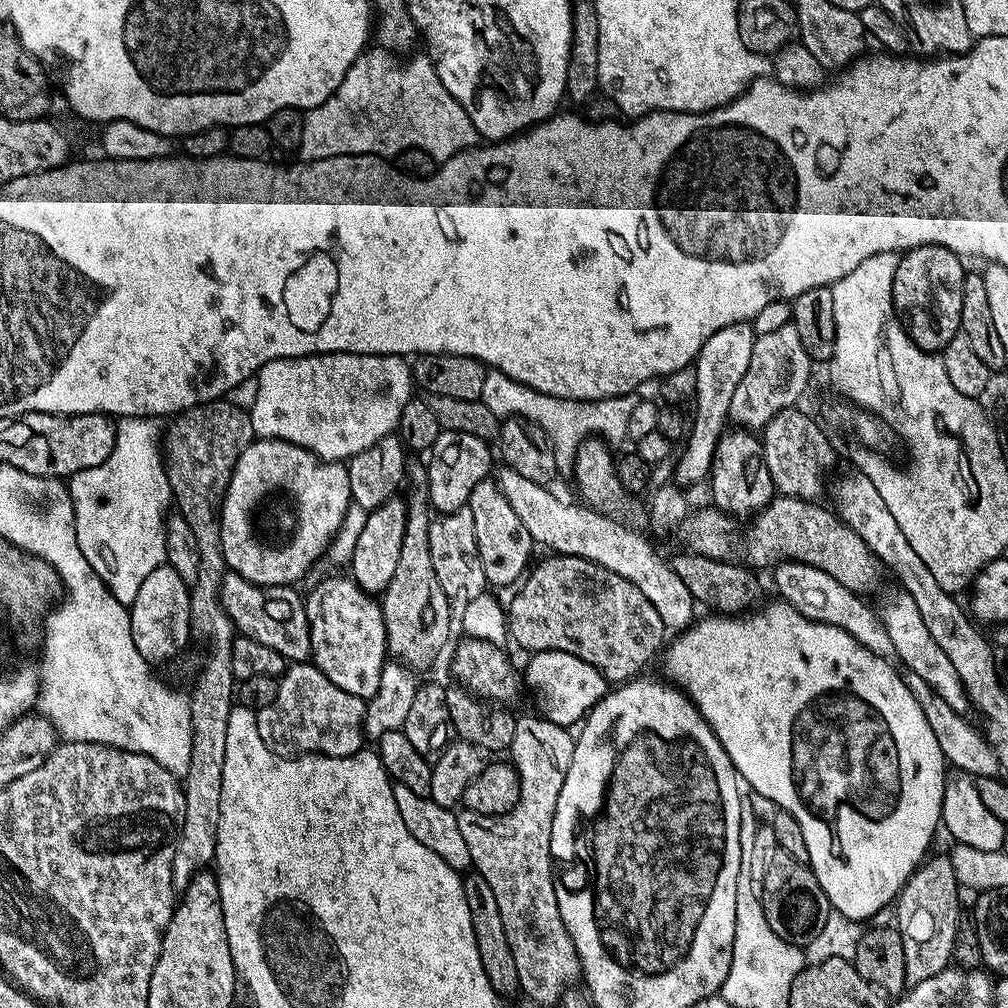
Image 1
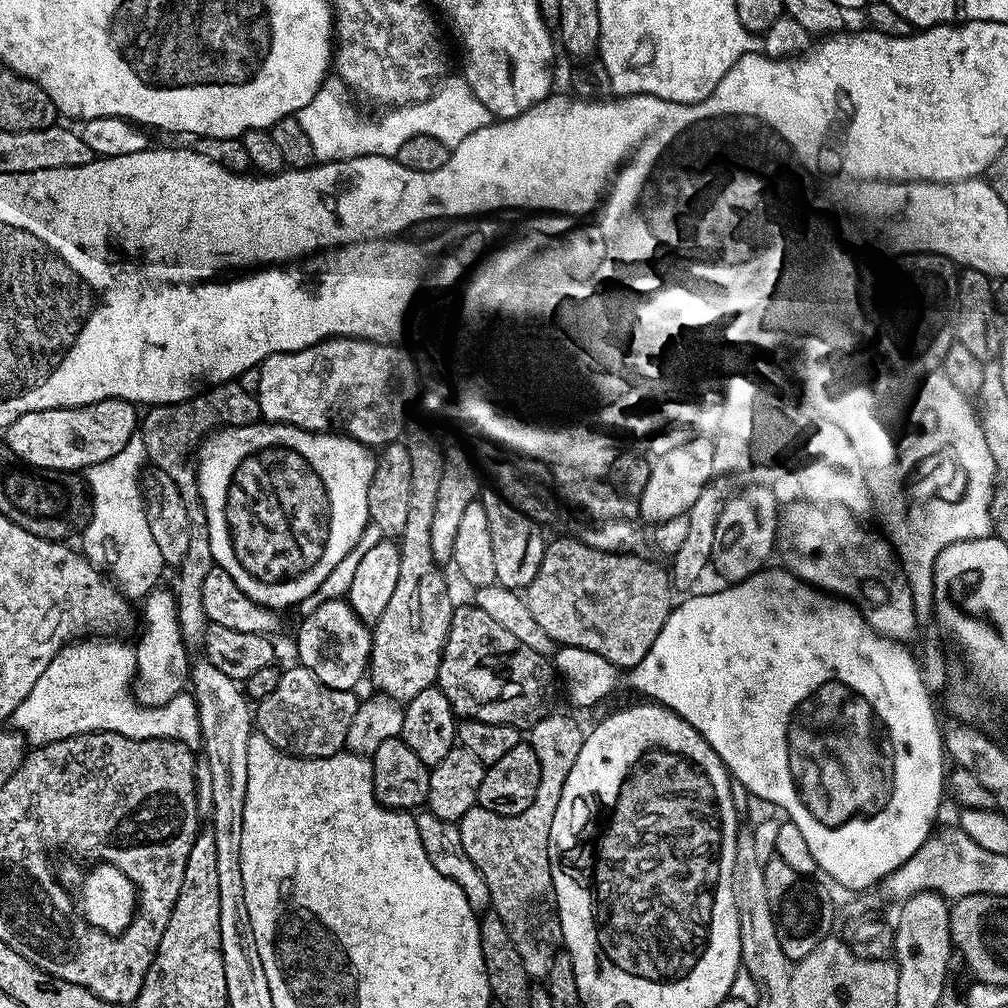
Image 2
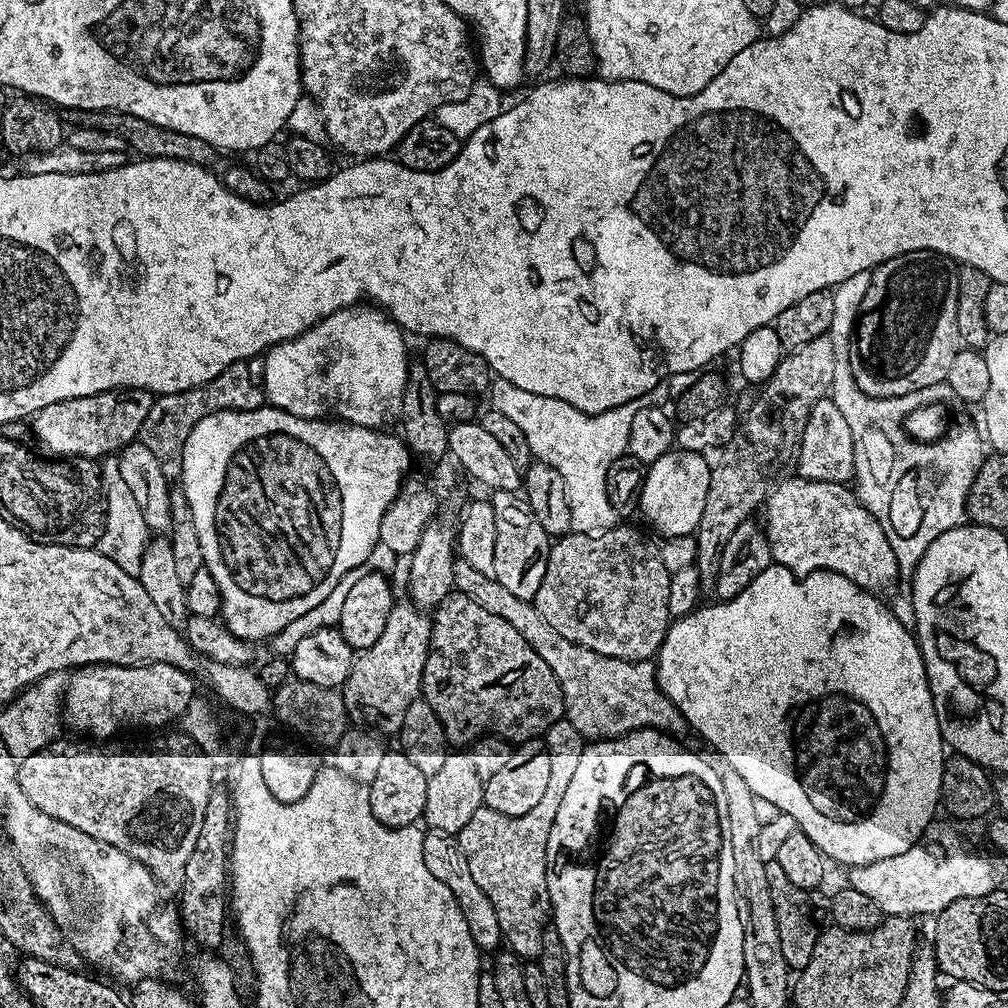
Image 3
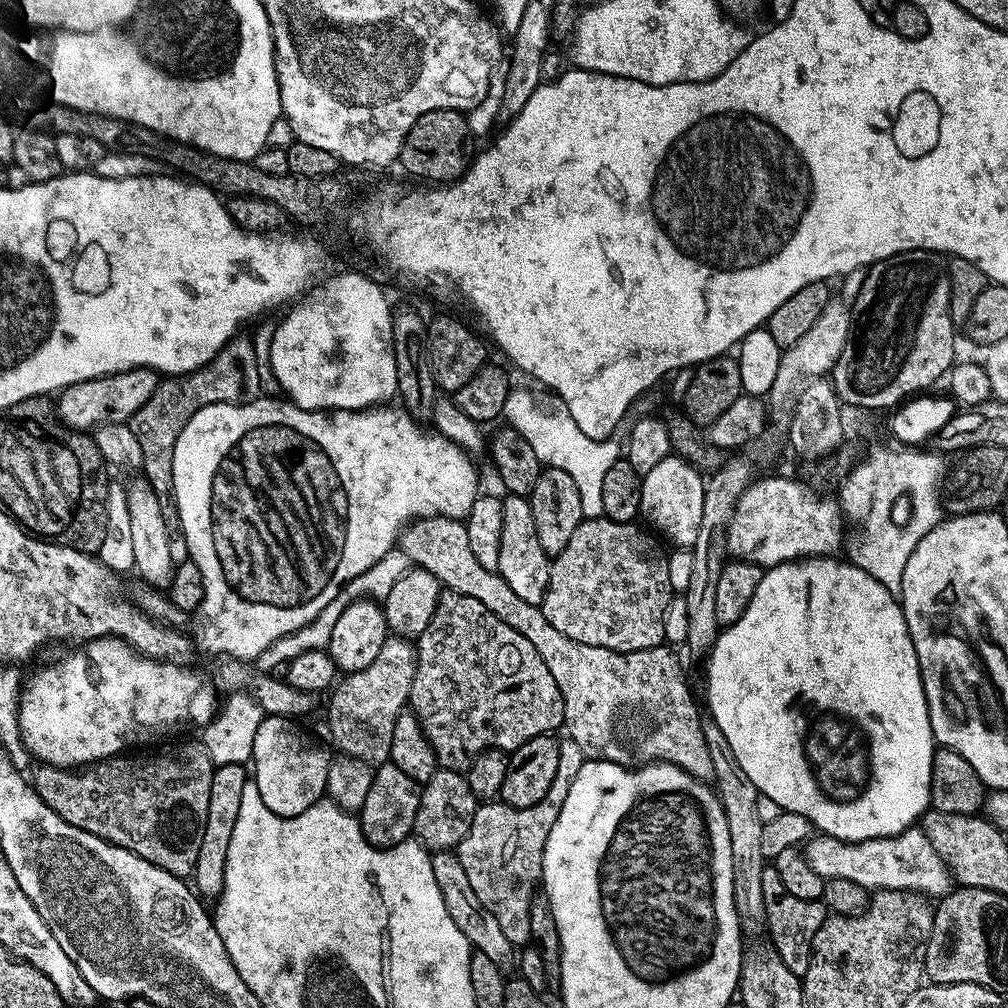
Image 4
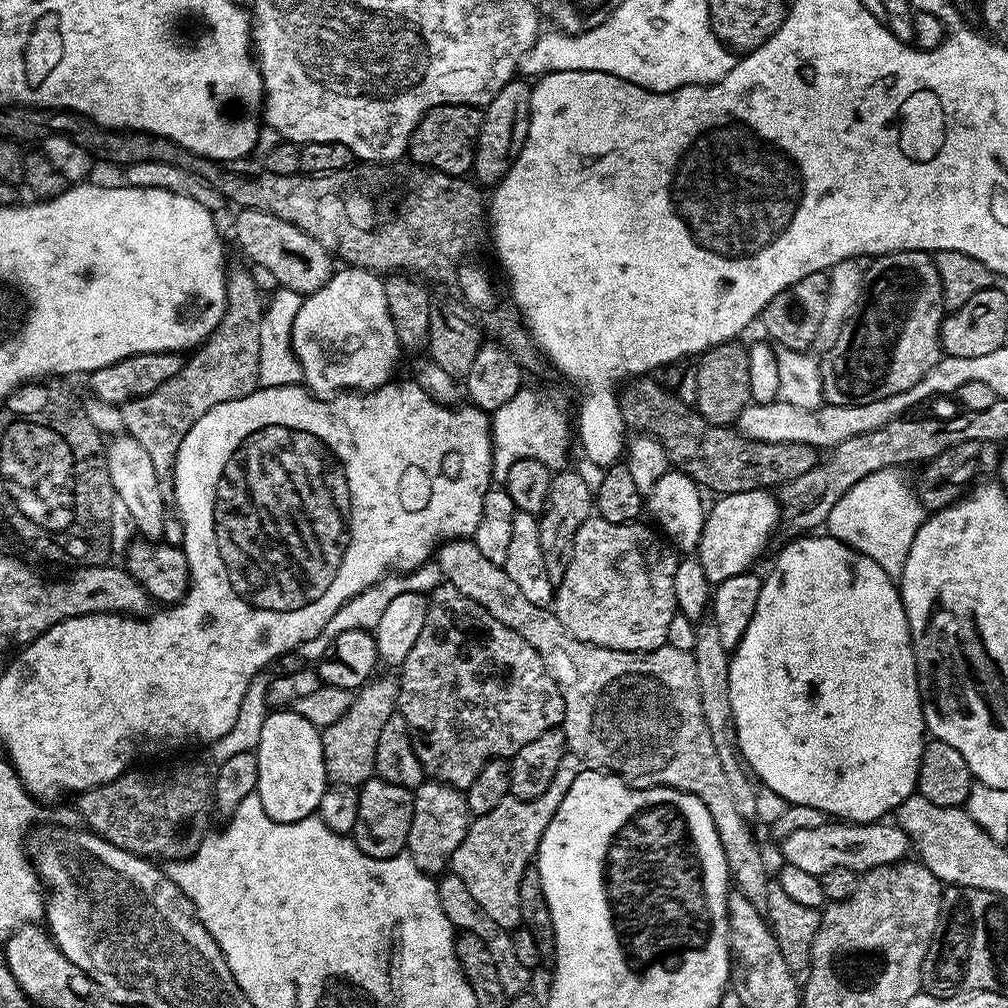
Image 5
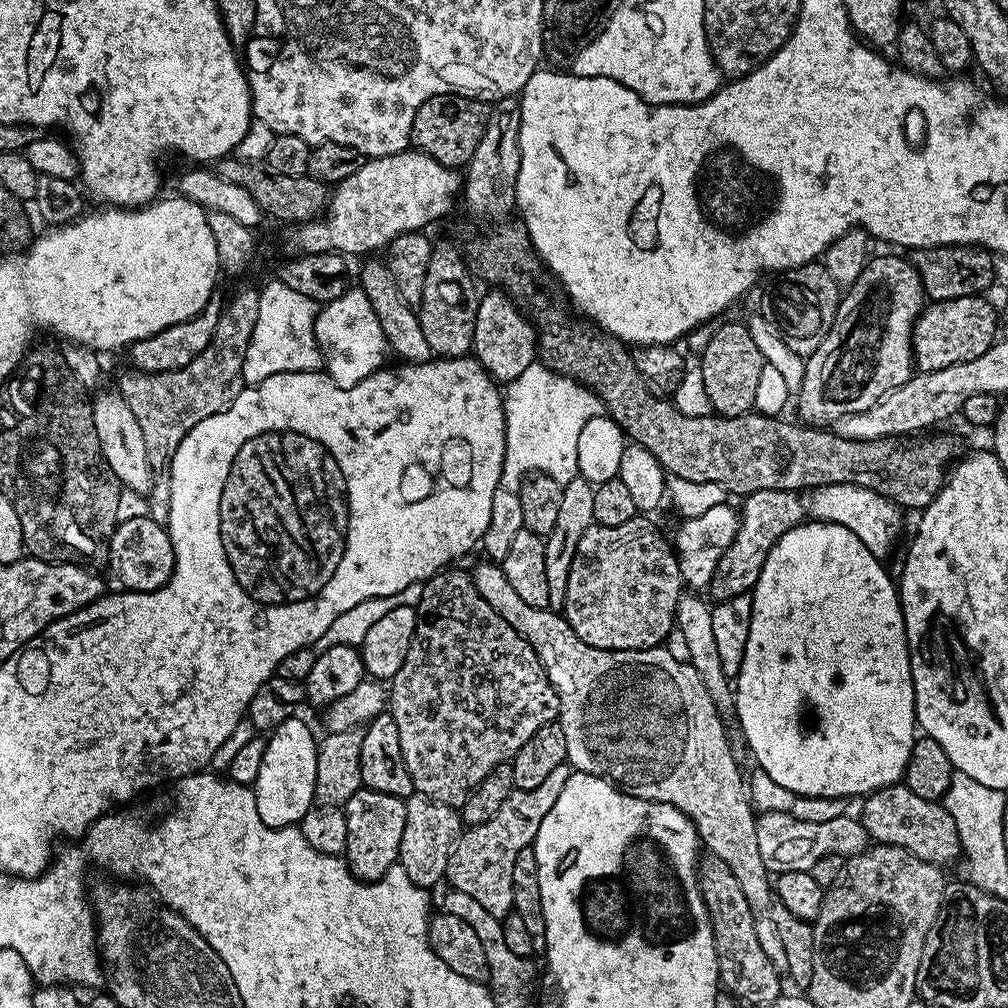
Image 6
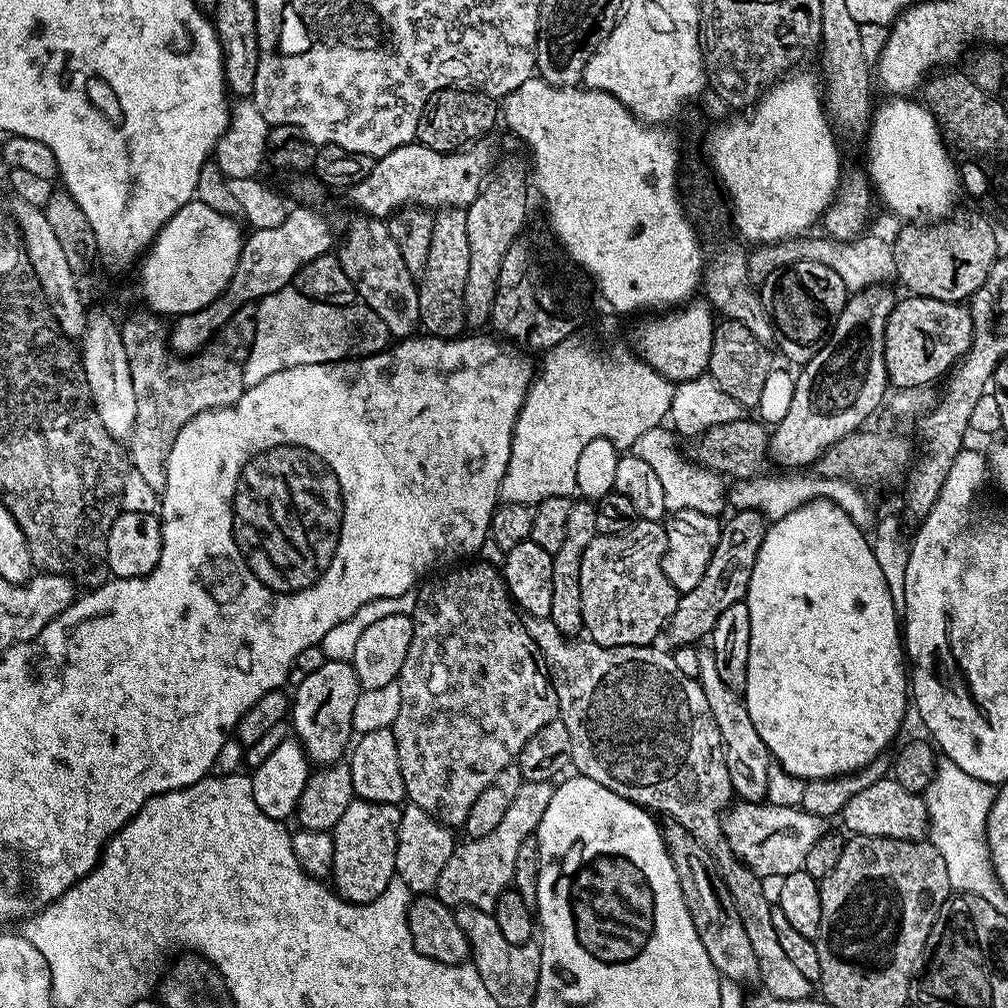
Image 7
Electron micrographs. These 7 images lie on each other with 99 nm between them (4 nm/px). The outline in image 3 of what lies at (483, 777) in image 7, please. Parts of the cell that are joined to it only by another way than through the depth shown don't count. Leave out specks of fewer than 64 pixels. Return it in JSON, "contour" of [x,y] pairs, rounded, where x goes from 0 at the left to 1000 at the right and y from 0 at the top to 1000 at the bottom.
{"contour":[[[455,589],[442,592],[431,604],[428,617],[429,632],[421,662],[419,692],[427,696],[431,708],[435,708],[435,716],[438,716],[445,739],[467,740],[484,727],[515,740],[539,731],[550,716],[561,713],[560,689],[554,673],[546,661],[542,661],[542,657],[530,649],[522,633],[518,633],[518,629],[506,621],[506,617],[494,613],[494,609],[486,609],[486,605],[478,605],[474,597]]]}

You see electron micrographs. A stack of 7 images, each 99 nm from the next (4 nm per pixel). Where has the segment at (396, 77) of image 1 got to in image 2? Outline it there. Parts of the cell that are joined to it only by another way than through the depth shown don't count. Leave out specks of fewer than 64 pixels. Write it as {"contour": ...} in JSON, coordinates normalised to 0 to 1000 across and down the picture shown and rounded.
{"contour":[[[325,77],[315,93],[312,93],[312,97],[300,105],[293,117],[304,132],[304,137],[308,137],[308,145],[312,145],[312,153],[317,161],[360,155],[392,156],[395,145],[399,145],[403,137],[412,135],[435,137],[435,141],[447,149],[454,145],[454,141],[458,141],[458,137],[462,137],[462,133],[470,133],[470,129],[478,129],[478,125],[489,122],[490,116],[486,109],[482,109],[482,105],[478,105],[478,101],[474,101],[461,79],[443,79],[421,99],[386,106],[378,110],[381,112],[377,116],[373,116],[360,115],[349,104],[350,96],[339,80]]]}

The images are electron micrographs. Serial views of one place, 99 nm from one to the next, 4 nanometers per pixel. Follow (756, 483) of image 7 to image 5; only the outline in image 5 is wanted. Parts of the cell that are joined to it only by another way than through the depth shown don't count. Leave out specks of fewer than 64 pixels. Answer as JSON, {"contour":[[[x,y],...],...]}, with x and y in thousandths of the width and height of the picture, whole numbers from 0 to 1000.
{"contour":[[[876,464],[855,474],[855,478],[843,482],[843,486],[831,494],[819,517],[820,531],[867,554],[887,576],[892,576],[899,550],[903,550],[903,538],[907,538],[907,530],[911,530],[919,515],[919,505],[913,501],[908,483],[893,471],[892,467]]]}

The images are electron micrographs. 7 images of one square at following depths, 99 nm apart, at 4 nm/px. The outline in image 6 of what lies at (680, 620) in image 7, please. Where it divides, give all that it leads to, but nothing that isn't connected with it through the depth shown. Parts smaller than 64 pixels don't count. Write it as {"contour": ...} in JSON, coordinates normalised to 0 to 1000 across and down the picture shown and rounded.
{"contour":[[[752,486],[737,493],[738,508],[736,504],[734,527],[720,550],[716,550],[712,565],[708,565],[708,573],[700,584],[701,590],[707,591],[707,596],[723,595],[745,588],[756,569],[756,562],[760,562],[764,546],[770,541],[770,536],[776,534],[776,530],[780,530],[788,522],[799,519],[800,500],[794,495],[791,489],[780,486]]]}

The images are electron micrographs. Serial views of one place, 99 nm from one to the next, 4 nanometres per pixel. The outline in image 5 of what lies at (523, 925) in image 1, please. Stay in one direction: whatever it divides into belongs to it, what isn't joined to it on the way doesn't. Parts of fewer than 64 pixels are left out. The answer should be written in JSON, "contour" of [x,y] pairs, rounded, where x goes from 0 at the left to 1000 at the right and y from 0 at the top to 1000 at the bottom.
{"contour":[[[561,745],[558,756],[554,756],[550,776],[542,780],[542,788],[529,794],[505,792],[490,800],[486,808],[471,811],[465,816],[462,831],[458,831],[458,839],[450,843],[447,864],[462,875],[466,891],[470,891],[496,921],[511,923],[517,920],[514,879],[518,879],[518,867],[529,856],[542,819],[546,819],[554,800],[558,800],[558,792],[562,792],[562,784],[569,780],[569,772],[573,772],[576,764],[574,752]]]}

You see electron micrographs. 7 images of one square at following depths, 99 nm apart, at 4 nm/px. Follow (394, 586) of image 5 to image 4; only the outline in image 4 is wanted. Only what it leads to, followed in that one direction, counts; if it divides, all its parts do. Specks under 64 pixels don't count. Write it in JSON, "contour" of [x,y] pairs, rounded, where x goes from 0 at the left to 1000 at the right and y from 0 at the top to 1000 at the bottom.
{"contour":[[[390,546],[383,549],[367,565],[363,565],[355,573],[347,576],[333,590],[331,597],[327,597],[327,601],[323,601],[323,605],[319,605],[319,609],[315,609],[315,613],[312,613],[304,621],[292,625],[292,629],[284,629],[280,633],[276,633],[276,637],[269,639],[258,650],[256,656],[257,662],[262,662],[259,663],[262,665],[270,665],[273,659],[278,659],[278,661],[285,660],[286,656],[291,655],[296,649],[304,649],[313,643],[318,645],[324,644],[325,638],[327,637],[327,629],[331,625],[331,620],[335,618],[335,613],[339,610],[339,605],[343,605],[343,601],[347,601],[358,593],[368,593],[374,597],[379,597],[387,589],[387,585],[391,585],[391,577],[395,577],[395,573],[403,570],[409,563],[409,556],[402,548]]]}

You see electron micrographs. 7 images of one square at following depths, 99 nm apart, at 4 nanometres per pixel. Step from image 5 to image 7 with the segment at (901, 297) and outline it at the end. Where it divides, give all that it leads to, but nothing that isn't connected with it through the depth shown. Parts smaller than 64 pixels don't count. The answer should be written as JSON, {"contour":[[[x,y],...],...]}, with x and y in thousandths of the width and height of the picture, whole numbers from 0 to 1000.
{"contour":[[[858,288],[848,291],[835,308],[831,319],[825,328],[825,334],[789,370],[788,395],[784,395],[784,407],[765,426],[762,434],[762,450],[767,461],[775,460],[775,465],[790,466],[793,460],[805,461],[820,444],[827,442],[844,429],[856,426],[857,421],[869,409],[869,404],[875,402],[882,388],[882,375],[877,354],[877,328],[881,313],[891,299],[890,292],[873,290],[877,288]]]}

